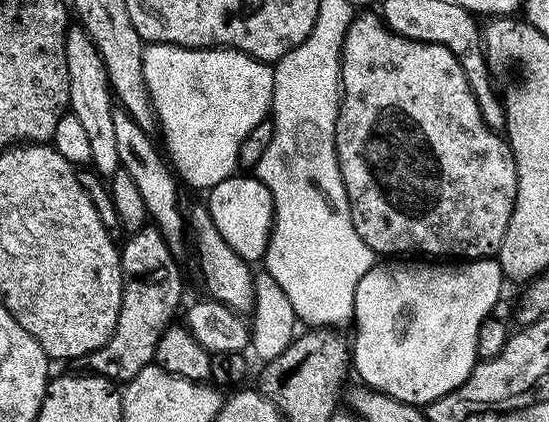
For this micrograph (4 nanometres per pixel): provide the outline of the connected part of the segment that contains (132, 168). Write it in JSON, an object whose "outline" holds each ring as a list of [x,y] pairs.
{"outline":[[[117,109],[113,115],[113,128],[116,132],[117,155],[122,170],[136,180],[140,194],[145,200],[148,218],[155,228],[159,229],[162,237],[172,249],[172,252],[180,252],[180,247],[185,243],[185,217],[178,210],[180,184],[166,163],[162,152],[155,147],[148,130],[140,127],[131,116],[122,109]]]}

